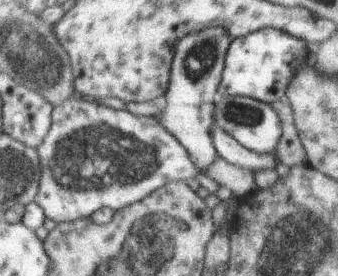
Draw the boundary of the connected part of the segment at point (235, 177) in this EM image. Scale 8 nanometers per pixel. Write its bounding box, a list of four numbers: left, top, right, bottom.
[204,157,259,200]

